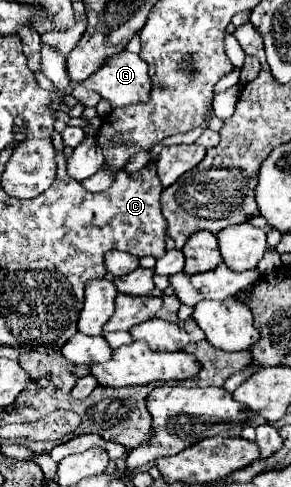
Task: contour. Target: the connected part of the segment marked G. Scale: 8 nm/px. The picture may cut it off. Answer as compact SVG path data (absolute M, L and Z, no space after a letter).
M118 52L106 64L82 82L88 90L98 92L112 108L126 108L130 104L144 104L150 98L148 64L130 52Z

